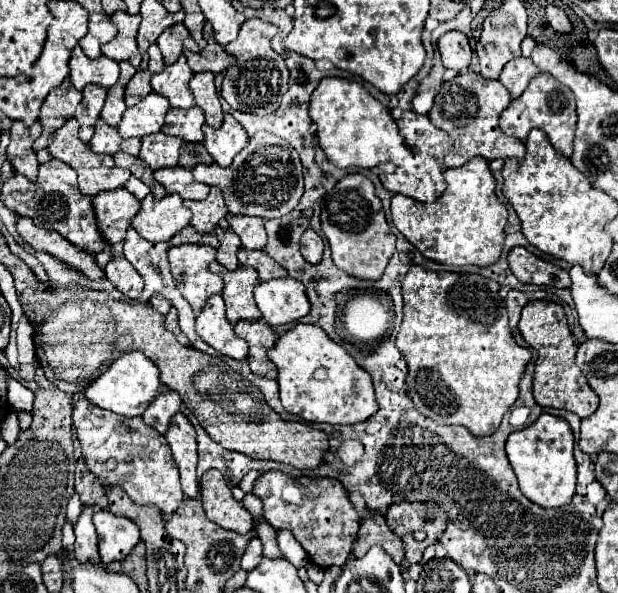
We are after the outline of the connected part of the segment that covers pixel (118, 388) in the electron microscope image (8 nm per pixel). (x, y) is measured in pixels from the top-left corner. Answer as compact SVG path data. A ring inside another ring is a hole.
M134 351L116 359L96 381L92 381L86 387L84 395L100 409L108 409L124 417L136 417L146 411L146 407L160 395L160 391L162 391L162 383L156 365L146 355Z

